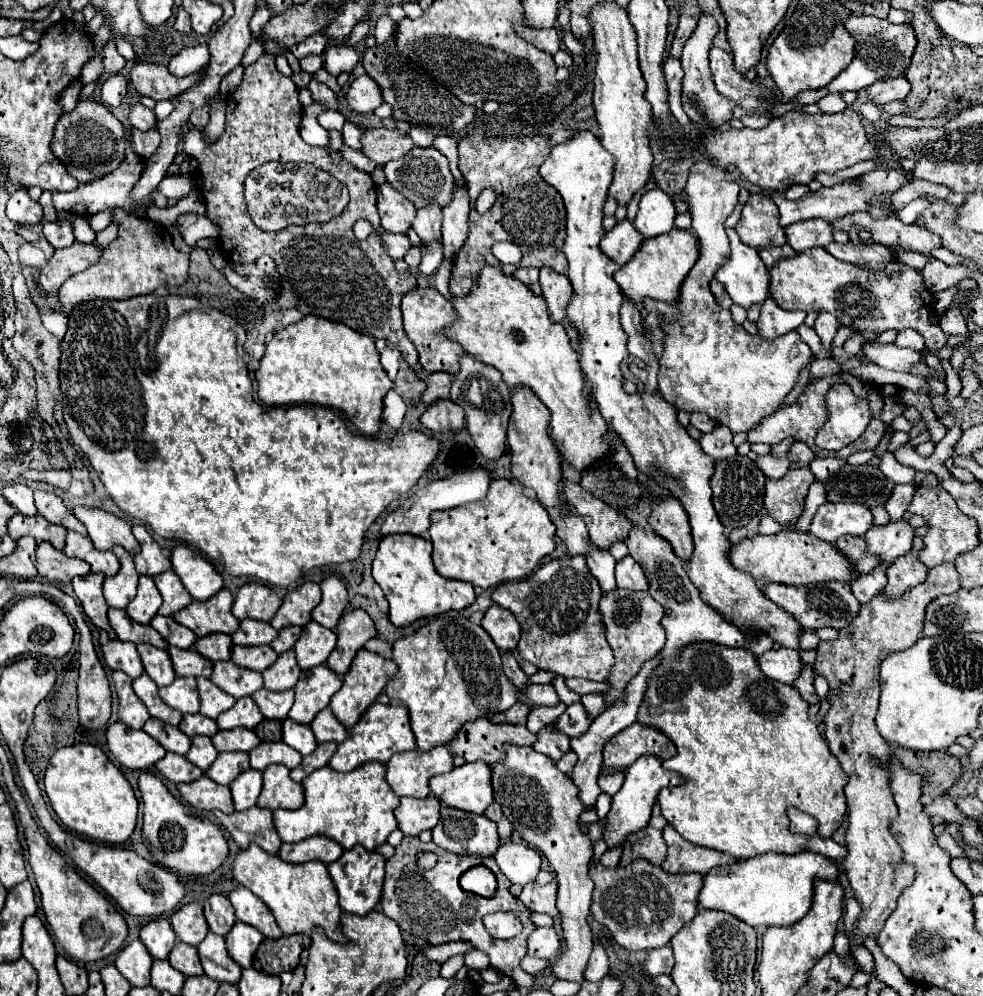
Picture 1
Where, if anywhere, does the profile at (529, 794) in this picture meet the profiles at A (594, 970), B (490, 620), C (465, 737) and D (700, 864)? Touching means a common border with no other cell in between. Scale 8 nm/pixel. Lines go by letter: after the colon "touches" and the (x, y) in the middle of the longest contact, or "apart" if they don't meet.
A: touches (587, 961)
B: apart
C: touches (505, 751)
D: apart

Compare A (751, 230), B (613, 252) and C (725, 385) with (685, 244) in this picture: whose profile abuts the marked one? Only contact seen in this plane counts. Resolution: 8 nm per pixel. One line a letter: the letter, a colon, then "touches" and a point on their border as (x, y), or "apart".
A: apart
B: touches (634, 252)
C: touches (682, 280)

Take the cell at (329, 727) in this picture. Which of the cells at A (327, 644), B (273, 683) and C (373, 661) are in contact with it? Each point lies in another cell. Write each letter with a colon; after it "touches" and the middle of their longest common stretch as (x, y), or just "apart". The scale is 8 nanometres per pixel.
A: apart
B: apart
C: touches (336, 717)

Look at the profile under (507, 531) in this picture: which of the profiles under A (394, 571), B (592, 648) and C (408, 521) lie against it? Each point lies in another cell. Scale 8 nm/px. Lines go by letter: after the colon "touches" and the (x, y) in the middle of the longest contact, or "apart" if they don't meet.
A: touches (443, 575)
B: touches (516, 580)
C: touches (457, 505)

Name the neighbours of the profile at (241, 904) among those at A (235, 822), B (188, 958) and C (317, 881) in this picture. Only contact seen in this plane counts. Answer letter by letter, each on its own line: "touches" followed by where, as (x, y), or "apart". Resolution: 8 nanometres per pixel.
A: apart
B: apart
C: touches (266, 905)

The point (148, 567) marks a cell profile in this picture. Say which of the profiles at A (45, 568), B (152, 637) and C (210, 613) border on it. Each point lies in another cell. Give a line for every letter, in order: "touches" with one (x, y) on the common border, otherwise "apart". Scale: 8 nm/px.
A: apart
B: apart
C: apart

